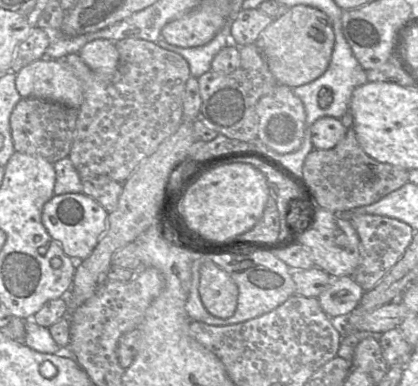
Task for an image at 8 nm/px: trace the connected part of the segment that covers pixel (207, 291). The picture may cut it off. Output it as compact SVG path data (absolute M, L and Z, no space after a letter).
M213 262L200 269L199 294L206 310L220 319L230 318L236 310L238 288L229 274Z

